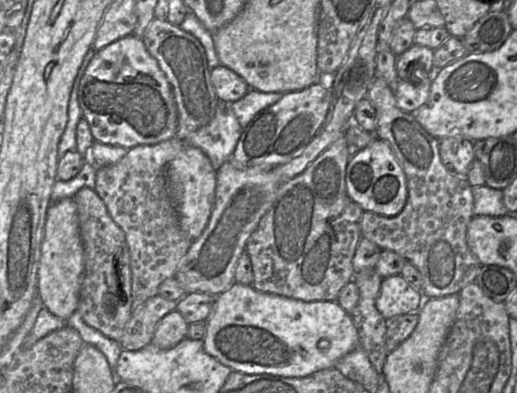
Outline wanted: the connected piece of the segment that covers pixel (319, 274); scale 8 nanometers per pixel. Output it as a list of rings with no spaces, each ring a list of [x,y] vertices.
[[[343,133],[303,172],[281,183],[270,208],[246,244],[256,290],[306,302],[336,301],[341,289],[353,281],[352,261],[362,238],[360,219],[364,210],[347,194],[346,168],[350,158]]]

